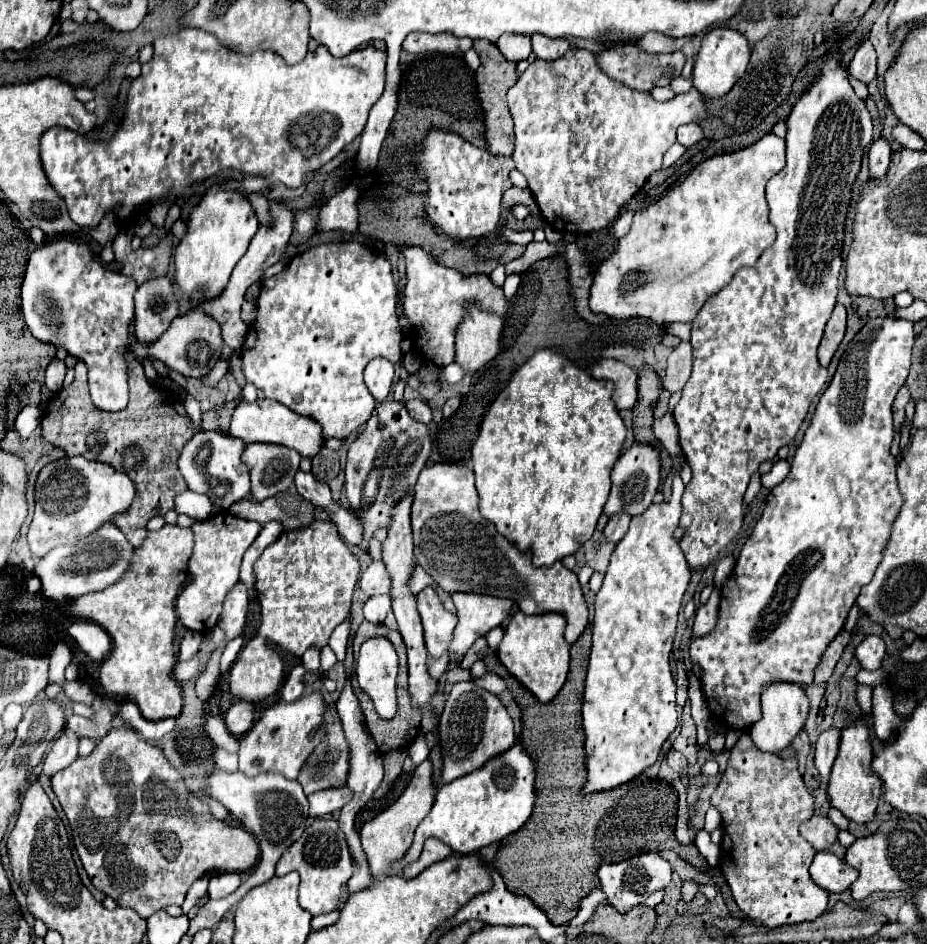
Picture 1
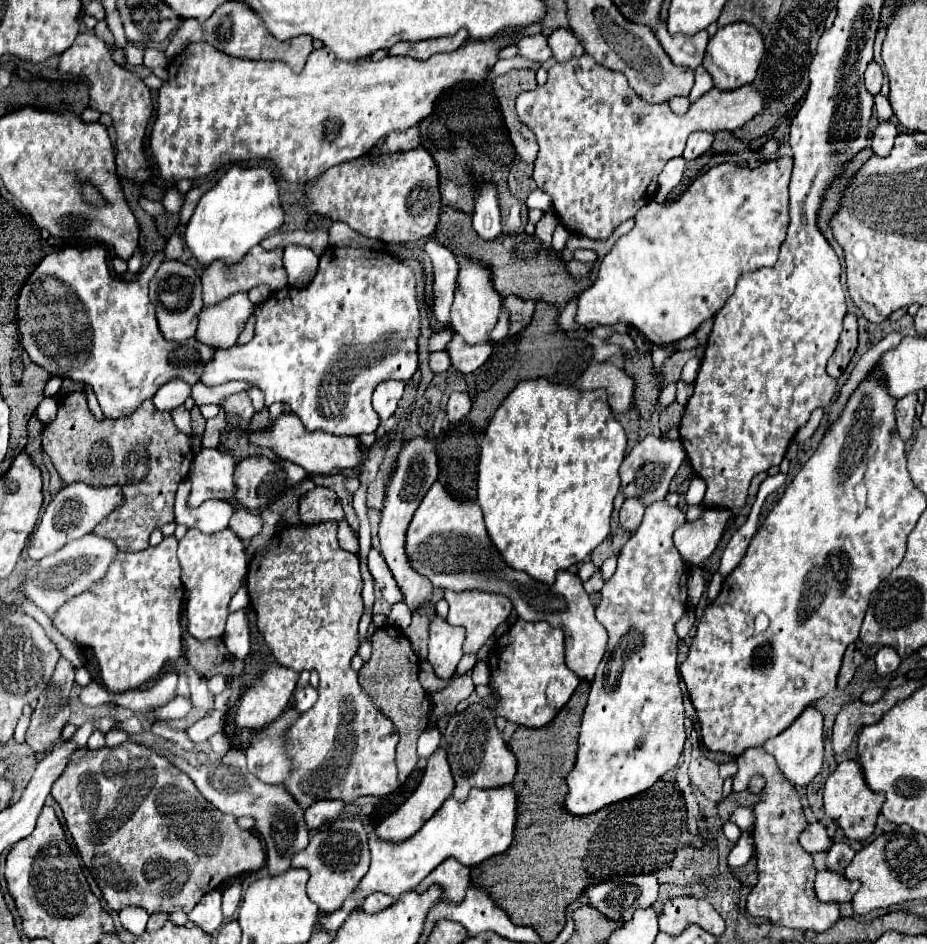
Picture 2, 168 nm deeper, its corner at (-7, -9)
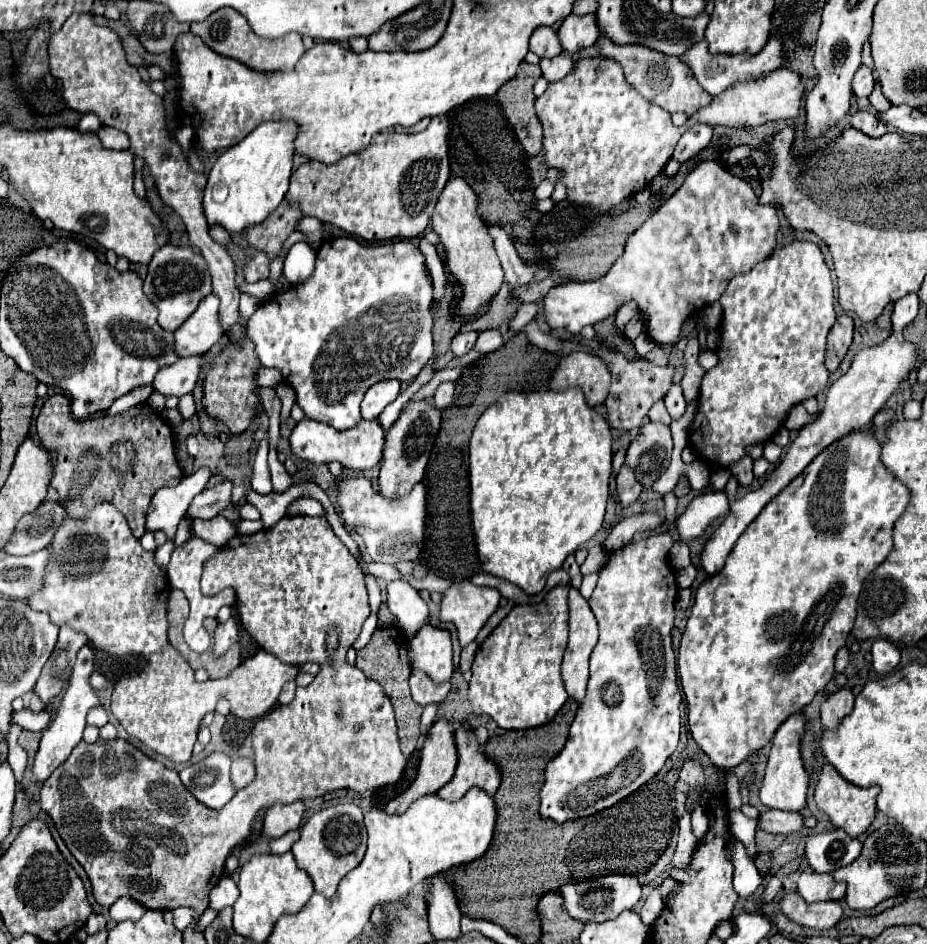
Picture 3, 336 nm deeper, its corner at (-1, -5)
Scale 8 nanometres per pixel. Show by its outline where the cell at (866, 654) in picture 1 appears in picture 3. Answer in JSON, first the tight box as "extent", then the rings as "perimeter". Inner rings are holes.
{"extent":[873,640,899,674],"perimeter":[[[877,640],[873,644],[873,668],[877,674],[887,674],[899,664],[899,650],[889,640]]]}

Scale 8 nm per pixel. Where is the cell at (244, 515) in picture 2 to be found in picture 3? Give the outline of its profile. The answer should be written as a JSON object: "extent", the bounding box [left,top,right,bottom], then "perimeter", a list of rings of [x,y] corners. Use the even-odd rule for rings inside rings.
{"extent":[193,516,235,546],"perimeter":[[[215,516],[208,520],[196,518],[193,520],[193,534],[205,542],[221,546],[233,538],[235,528],[233,522],[229,522],[225,516]]]}

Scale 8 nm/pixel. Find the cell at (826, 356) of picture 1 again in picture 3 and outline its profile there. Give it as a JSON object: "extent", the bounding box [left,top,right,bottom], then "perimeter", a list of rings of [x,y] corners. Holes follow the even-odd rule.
{"extent":[825,314,853,372],"perimeter":[[[843,314],[837,318],[837,322],[833,324],[829,336],[827,336],[827,358],[825,358],[825,366],[829,372],[835,372],[843,360],[843,356],[847,354],[849,346],[853,342],[853,320],[851,316]]]}

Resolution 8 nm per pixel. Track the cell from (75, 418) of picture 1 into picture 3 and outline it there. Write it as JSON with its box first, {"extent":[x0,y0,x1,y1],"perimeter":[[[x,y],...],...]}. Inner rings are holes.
{"extent":[37,394,183,538],"perimeter":[[[55,394],[45,400],[45,406],[37,416],[37,432],[41,442],[59,454],[55,462],[55,476],[51,480],[51,486],[59,492],[59,502],[65,506],[67,514],[73,518],[81,518],[89,514],[89,510],[95,504],[111,502],[123,512],[135,538],[141,538],[145,532],[145,510],[149,508],[153,494],[161,486],[175,486],[183,476],[175,456],[175,442],[173,442],[171,428],[147,404],[139,404],[115,416],[77,420],[69,414],[69,400],[63,394]]]}

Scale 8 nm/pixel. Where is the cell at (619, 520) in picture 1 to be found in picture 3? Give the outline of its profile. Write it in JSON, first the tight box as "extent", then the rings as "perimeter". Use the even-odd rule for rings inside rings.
{"extent":[617,464,643,506],"perimeter":[[[623,464],[619,474],[617,474],[617,494],[619,494],[619,500],[627,506],[627,504],[631,504],[631,502],[635,502],[639,498],[641,490],[643,490],[643,486],[637,482],[635,472],[629,470],[627,464]]]}

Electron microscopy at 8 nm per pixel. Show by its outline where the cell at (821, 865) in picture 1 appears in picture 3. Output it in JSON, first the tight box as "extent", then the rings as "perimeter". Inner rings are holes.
{"extent":[797,872,845,904],"perimeter":[[[803,872],[799,876],[797,892],[809,904],[827,902],[827,900],[841,900],[845,896],[845,884],[843,882],[835,882],[831,874]]]}

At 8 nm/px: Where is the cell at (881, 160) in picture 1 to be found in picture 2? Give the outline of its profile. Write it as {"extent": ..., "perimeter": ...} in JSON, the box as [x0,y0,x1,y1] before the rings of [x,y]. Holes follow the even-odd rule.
{"extent":[871,122,897,158],"perimeter":[[[881,122],[871,136],[873,154],[879,154],[881,158],[885,158],[891,152],[895,138],[897,138],[897,128],[891,122]]]}

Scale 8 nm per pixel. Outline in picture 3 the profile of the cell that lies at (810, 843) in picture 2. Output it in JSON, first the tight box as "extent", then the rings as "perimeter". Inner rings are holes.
{"extent":[757,810,803,834],"perimeter":[[[767,810],[757,818],[757,828],[771,834],[793,834],[803,828],[803,816],[797,812],[783,810]]]}

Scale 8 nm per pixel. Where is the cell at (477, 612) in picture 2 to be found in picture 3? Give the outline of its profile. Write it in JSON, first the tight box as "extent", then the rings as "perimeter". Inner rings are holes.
{"extent":[439,580,501,646],"perimeter":[[[469,580],[453,582],[441,594],[439,620],[453,622],[459,632],[459,644],[467,646],[497,610],[499,600],[501,594],[495,588],[481,588]]]}

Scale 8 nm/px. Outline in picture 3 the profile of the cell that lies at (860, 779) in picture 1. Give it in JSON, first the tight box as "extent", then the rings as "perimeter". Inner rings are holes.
{"extent":[815,764,879,838],"perimeter":[[[825,764],[821,770],[817,788],[815,788],[815,802],[817,802],[817,808],[829,816],[829,820],[833,822],[835,828],[841,828],[849,836],[857,838],[871,826],[871,822],[875,818],[877,794],[879,794],[877,788],[859,788],[859,786],[853,786],[851,782],[845,782],[845,778],[841,778],[841,774],[837,774],[837,770],[833,770],[833,766]]]}

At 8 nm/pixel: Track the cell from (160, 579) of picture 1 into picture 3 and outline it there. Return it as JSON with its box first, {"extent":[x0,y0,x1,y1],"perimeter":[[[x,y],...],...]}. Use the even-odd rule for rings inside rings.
{"extent":[27,502,169,656],"perimeter":[[[109,502],[97,504],[85,518],[65,518],[59,524],[57,534],[47,546],[51,550],[51,560],[43,578],[41,590],[27,598],[33,610],[47,612],[51,622],[57,626],[73,626],[73,630],[83,630],[89,642],[107,654],[145,656],[161,650],[169,644],[167,638],[167,610],[165,602],[169,596],[169,580],[157,570],[155,554],[145,552],[137,538],[133,538],[125,516]]]}

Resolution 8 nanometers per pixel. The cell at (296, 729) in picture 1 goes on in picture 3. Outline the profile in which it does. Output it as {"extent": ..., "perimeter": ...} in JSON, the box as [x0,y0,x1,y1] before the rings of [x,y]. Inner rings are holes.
{"extent":[231,758,255,790],"perimeter":[[[247,758],[233,760],[233,766],[231,766],[231,782],[233,782],[235,790],[247,788],[253,778],[255,778],[255,764],[253,764],[253,760],[247,760]]]}

